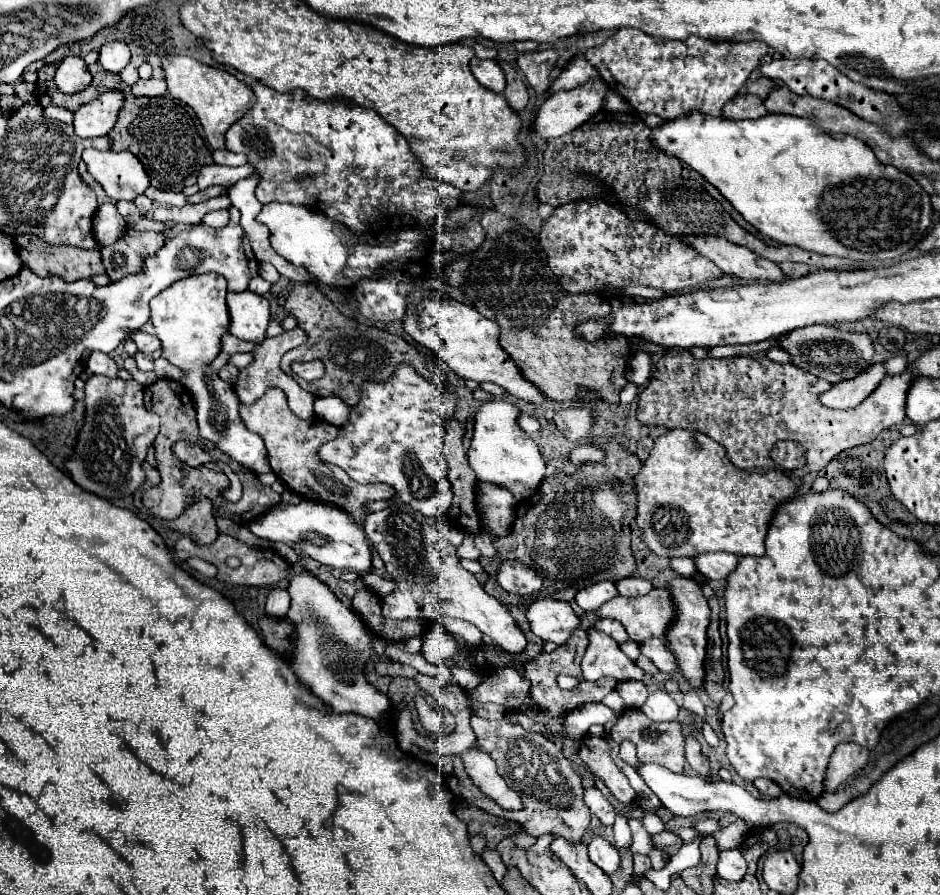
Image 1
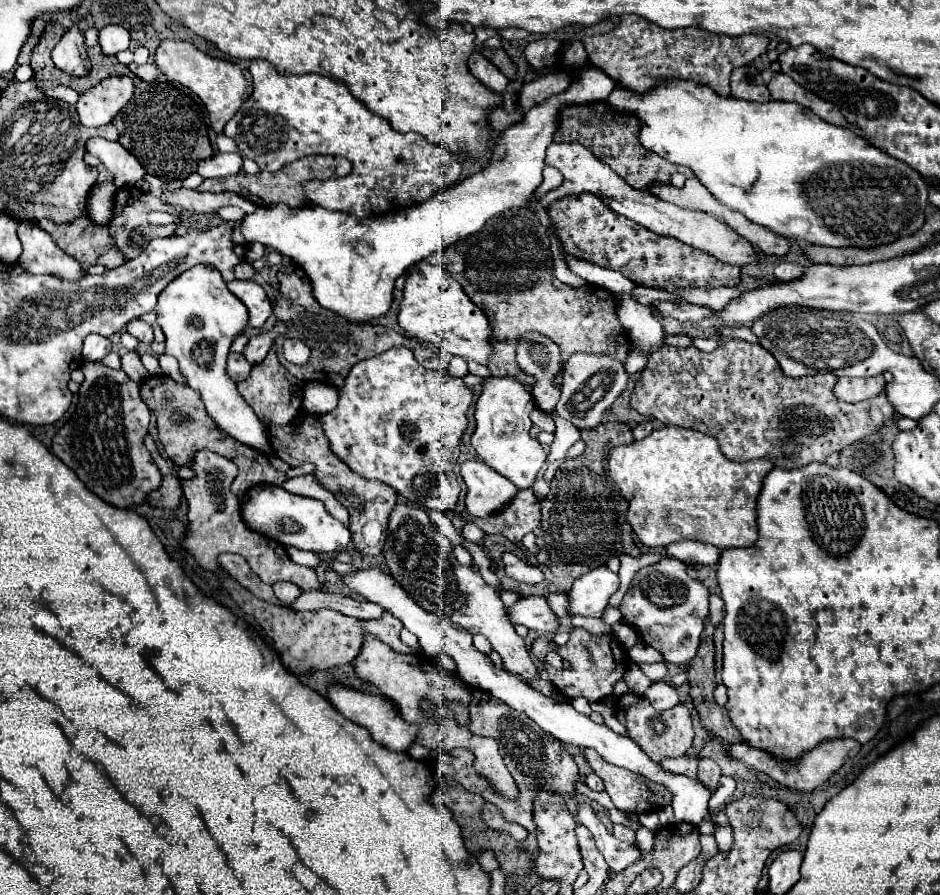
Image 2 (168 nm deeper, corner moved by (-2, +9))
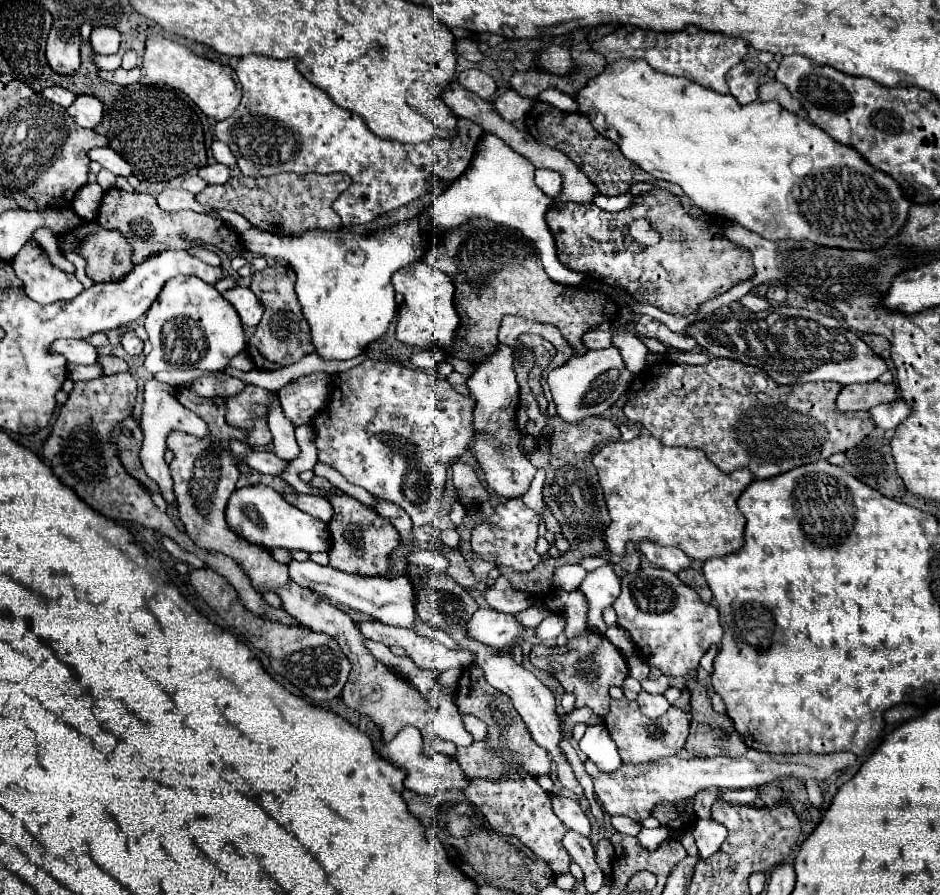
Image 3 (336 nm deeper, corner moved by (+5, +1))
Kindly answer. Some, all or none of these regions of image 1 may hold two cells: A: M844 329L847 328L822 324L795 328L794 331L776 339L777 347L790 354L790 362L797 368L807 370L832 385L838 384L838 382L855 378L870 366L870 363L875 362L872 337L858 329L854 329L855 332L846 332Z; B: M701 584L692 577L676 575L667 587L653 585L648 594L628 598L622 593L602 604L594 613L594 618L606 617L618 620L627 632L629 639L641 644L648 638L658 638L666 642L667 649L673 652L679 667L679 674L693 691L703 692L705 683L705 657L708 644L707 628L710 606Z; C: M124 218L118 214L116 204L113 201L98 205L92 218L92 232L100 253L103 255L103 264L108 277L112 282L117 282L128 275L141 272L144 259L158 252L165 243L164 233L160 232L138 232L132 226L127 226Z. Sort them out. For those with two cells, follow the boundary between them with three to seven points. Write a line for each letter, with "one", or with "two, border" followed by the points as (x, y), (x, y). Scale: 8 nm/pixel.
A: one
B: two, border (668, 586), (673, 597), (676, 613), (674, 620), (667, 628), (666, 641)
C: two, border (127, 226), (121, 237), (114, 243), (100, 247)

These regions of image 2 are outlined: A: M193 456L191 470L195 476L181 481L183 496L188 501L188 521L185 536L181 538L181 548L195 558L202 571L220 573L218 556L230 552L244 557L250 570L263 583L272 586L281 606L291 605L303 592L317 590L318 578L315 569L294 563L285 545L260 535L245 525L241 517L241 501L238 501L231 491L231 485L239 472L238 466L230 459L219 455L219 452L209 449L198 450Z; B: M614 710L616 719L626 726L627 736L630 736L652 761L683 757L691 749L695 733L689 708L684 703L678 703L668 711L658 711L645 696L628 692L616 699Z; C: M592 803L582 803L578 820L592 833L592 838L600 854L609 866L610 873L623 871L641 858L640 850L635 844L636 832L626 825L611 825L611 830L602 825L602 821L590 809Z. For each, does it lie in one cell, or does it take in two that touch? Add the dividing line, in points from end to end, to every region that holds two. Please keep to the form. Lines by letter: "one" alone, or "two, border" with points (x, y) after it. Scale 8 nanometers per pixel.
A: two, border (271, 585), (278, 580), (287, 580), (296, 584), (303, 591)
B: one
C: two, border (611, 829), (617, 838), (634, 844)

